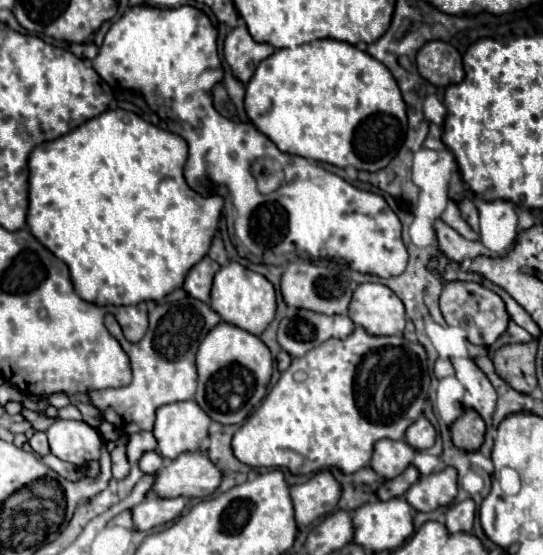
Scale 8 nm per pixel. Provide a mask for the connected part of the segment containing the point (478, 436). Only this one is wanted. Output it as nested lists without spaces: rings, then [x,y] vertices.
[[[466,410],[452,424],[452,442],[462,450],[478,450],[484,442],[486,426],[476,410]]]

